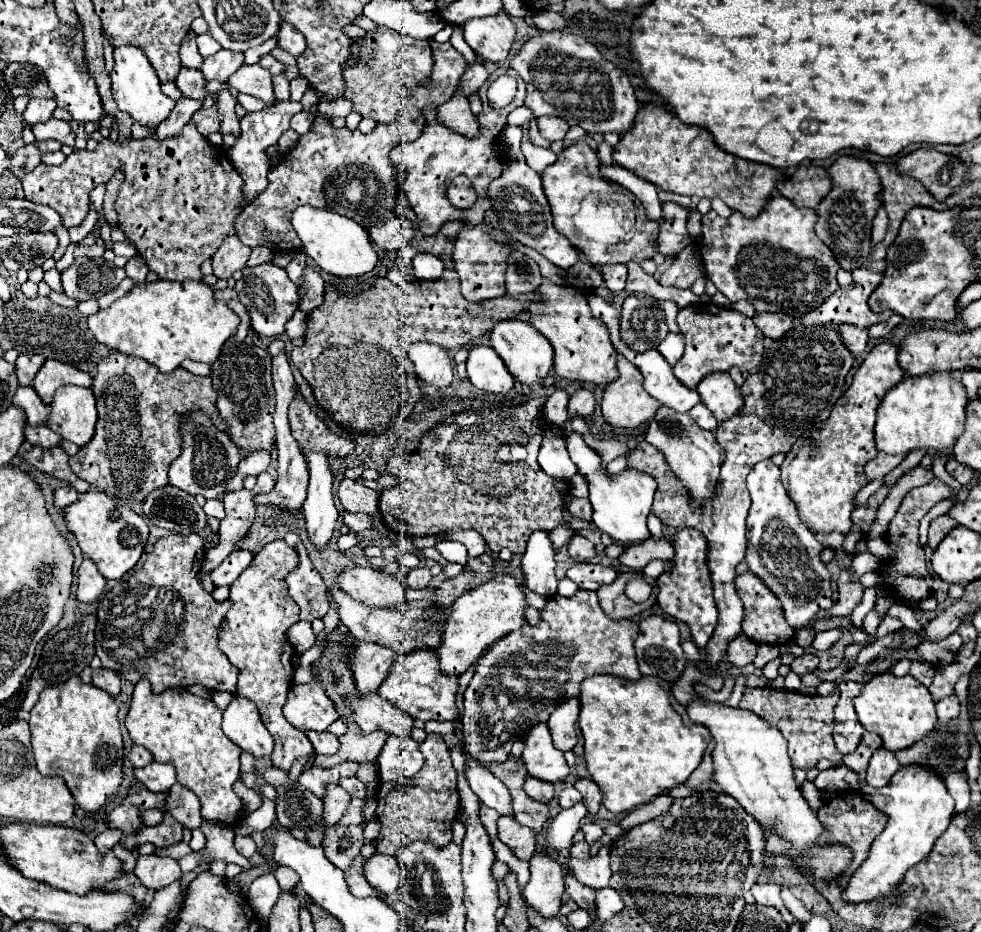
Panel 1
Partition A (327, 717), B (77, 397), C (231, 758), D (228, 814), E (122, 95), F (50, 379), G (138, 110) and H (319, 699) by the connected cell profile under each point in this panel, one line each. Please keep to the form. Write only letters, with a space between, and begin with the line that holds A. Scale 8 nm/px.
A H
B
C D
E G
F

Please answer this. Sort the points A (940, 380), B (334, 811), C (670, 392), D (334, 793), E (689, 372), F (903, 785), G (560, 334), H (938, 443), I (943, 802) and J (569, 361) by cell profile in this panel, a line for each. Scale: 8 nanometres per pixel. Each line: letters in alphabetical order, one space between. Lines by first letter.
A H
B D
C
E
F I
G J

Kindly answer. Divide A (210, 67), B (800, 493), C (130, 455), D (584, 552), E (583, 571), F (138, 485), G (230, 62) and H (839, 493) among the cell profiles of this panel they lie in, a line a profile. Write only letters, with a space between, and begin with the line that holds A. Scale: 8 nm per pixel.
A G
B H
C F
D
E

